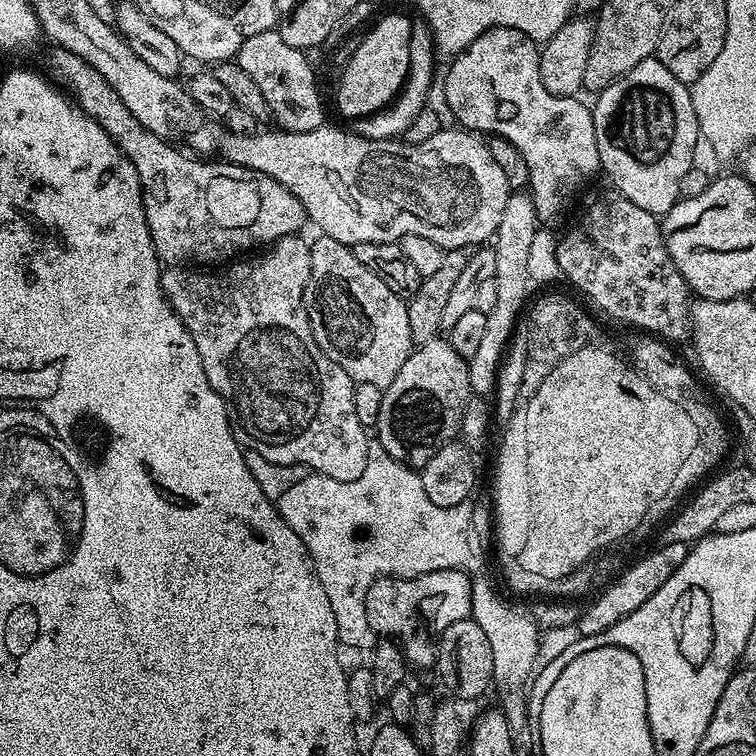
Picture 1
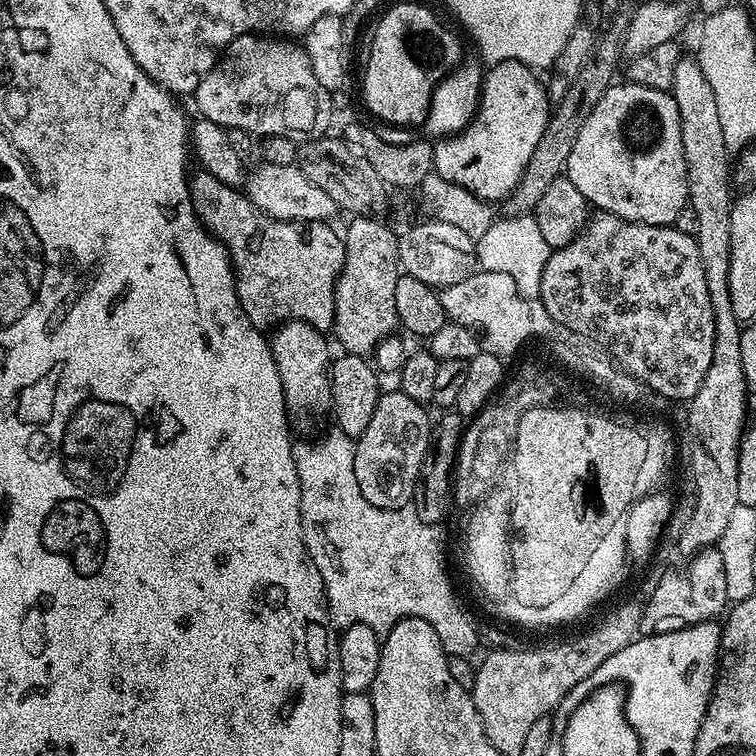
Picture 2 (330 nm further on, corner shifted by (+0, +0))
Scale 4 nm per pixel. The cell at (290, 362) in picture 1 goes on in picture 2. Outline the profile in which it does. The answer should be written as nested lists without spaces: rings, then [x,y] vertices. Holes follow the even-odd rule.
[[[290,320],[281,323],[271,333],[270,345],[272,357],[278,366],[284,391],[284,406],[289,413],[304,416],[315,408],[320,408],[329,403],[332,398],[332,381],[330,379],[330,355],[325,333],[319,332],[301,320]]]

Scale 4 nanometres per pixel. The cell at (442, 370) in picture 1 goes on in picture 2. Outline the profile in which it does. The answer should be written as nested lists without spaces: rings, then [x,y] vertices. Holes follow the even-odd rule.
[[[399,390],[381,395],[370,426],[356,440],[354,454],[354,478],[358,478],[358,490],[362,490],[366,502],[379,508],[409,507],[418,492],[420,467],[432,433],[433,421],[428,420],[428,410]]]

